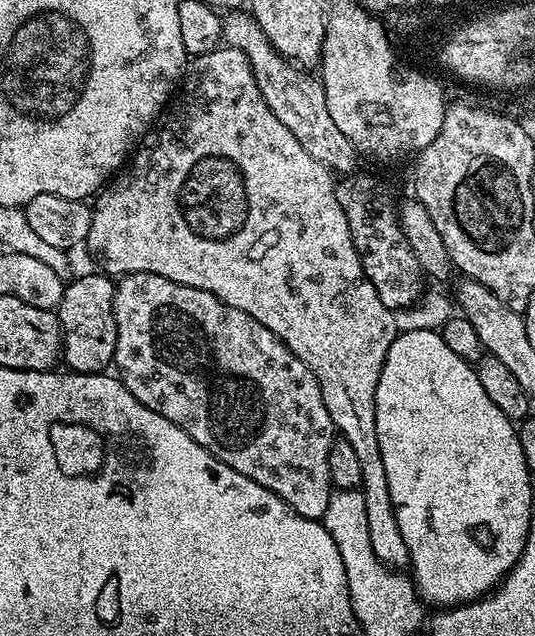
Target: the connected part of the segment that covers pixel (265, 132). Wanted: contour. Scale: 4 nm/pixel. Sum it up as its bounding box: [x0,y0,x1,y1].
[84,45,410,568]

